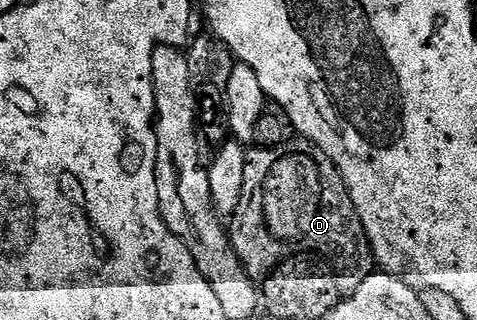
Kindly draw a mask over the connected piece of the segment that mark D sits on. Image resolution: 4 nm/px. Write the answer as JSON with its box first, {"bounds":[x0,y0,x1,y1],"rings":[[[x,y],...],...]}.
{"bounds":[228,138,375,290],"rings":[[[301,138],[294,139],[279,148],[254,147],[246,155],[243,198],[239,198],[239,206],[233,212],[231,223],[233,228],[231,224],[228,229],[229,240],[233,244],[239,262],[245,267],[245,273],[254,278],[267,275],[273,267],[276,269],[282,262],[298,254],[309,254],[305,252],[322,252],[323,255],[337,260],[336,271],[345,272],[343,284],[349,290],[360,286],[375,268],[369,240],[359,222],[359,214],[351,202],[341,171],[329,161],[323,150]]]}

